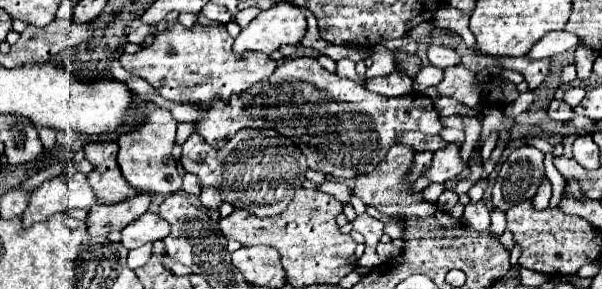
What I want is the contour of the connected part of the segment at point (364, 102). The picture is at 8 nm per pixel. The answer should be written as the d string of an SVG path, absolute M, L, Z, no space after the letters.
M316 58L286 60L274 70L268 84L256 84L250 92L230 98L230 102L214 100L210 104L194 104L204 114L194 122L194 132L210 146L222 148L222 140L230 140L238 130L272 128L302 150L310 170L348 180L374 170L402 132L420 130L438 136L444 128L432 98L418 92L400 98L368 92L362 84L330 74Z

